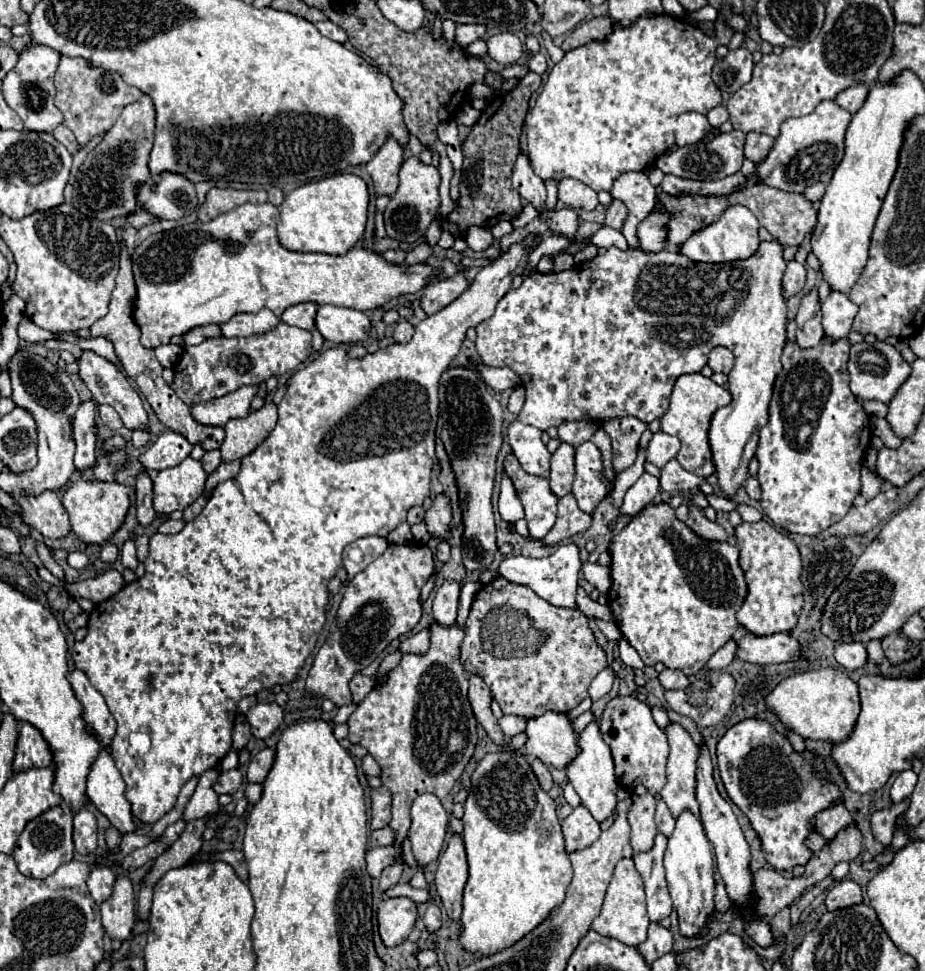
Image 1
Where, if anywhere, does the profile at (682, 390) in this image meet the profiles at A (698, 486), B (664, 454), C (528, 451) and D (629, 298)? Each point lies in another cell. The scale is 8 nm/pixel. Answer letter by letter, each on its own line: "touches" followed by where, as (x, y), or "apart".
A: touches (689, 471)
B: touches (677, 437)
C: apart
D: touches (709, 428)

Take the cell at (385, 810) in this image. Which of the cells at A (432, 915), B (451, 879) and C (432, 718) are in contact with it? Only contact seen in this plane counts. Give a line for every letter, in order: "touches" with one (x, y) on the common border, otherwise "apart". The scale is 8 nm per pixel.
A: apart
B: apart
C: touches (391, 801)

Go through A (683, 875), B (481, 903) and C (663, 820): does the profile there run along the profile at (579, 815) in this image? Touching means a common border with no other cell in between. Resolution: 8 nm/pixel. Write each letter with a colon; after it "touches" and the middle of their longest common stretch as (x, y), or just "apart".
A: apart
B: touches (563, 837)
C: apart

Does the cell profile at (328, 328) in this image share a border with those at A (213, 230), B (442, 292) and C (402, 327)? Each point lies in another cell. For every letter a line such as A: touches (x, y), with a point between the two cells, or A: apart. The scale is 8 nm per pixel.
A: touches (342, 306)
B: apart
C: apart

